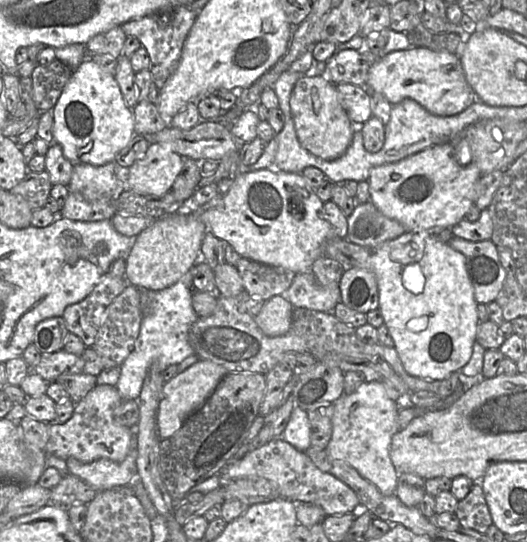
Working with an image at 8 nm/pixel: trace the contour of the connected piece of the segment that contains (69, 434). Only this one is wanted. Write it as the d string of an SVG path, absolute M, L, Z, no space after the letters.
M96 385L86 396L75 403L71 418L63 424L49 424L49 439L46 445L47 455L63 460L74 458L82 463L91 463L98 459L122 462L135 448L135 428L118 425L114 421L114 410L123 402L117 388L110 385Z

